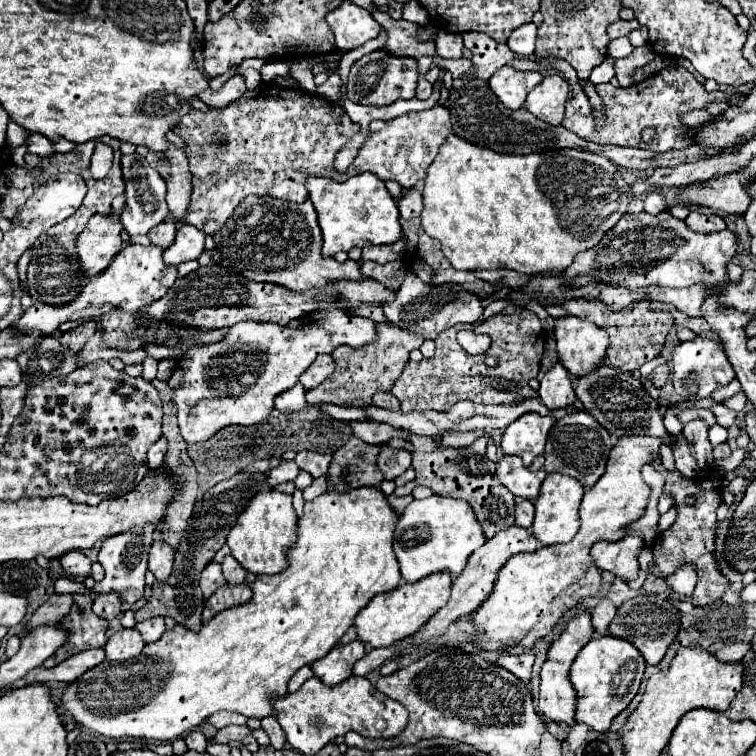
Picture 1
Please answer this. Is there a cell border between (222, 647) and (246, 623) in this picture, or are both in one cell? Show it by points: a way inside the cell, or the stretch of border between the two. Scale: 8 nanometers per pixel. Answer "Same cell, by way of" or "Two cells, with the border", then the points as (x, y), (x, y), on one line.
Same cell, by way of (232, 636)

